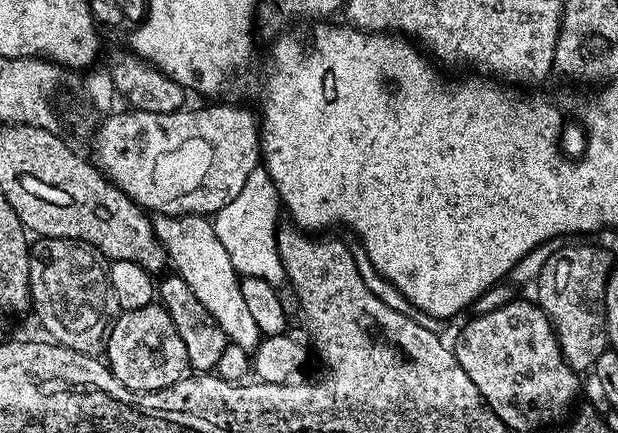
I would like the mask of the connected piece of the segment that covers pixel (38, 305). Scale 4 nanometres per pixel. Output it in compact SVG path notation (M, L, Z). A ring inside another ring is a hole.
M40 238L31 245L30 258L30 294L32 312L40 319L40 324L49 332L55 343L87 356L99 357L107 349L108 339L118 315L116 299L108 281L108 269L105 261L95 248L70 240L50 240Z

